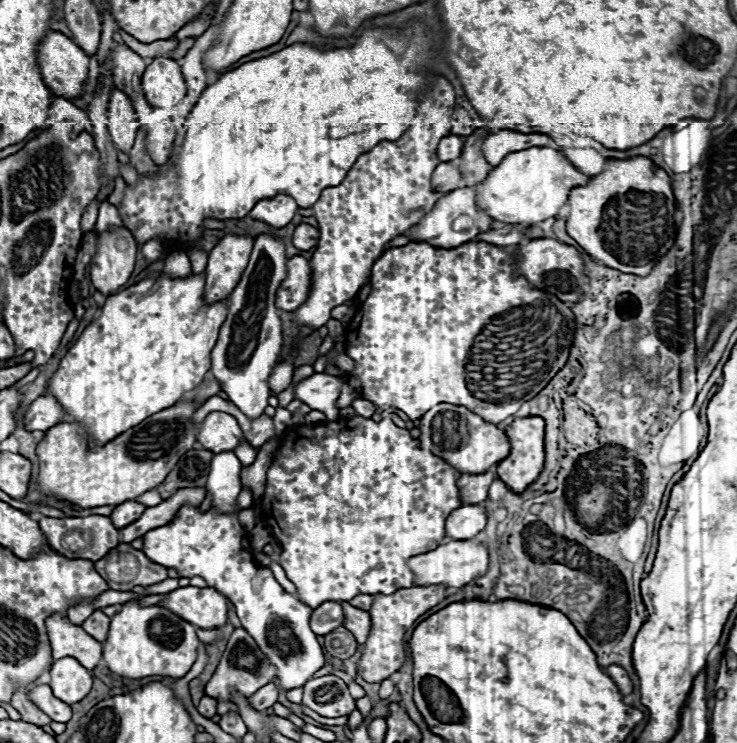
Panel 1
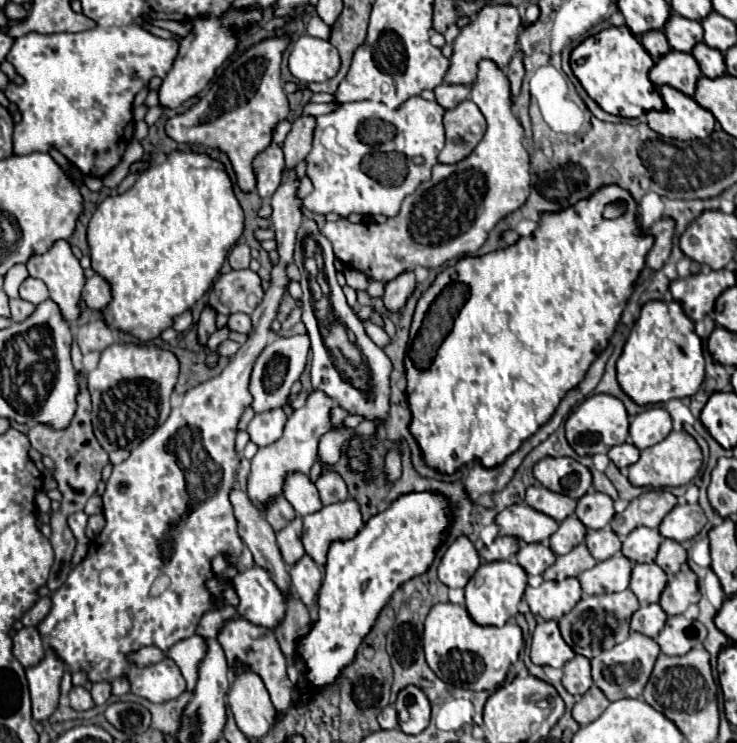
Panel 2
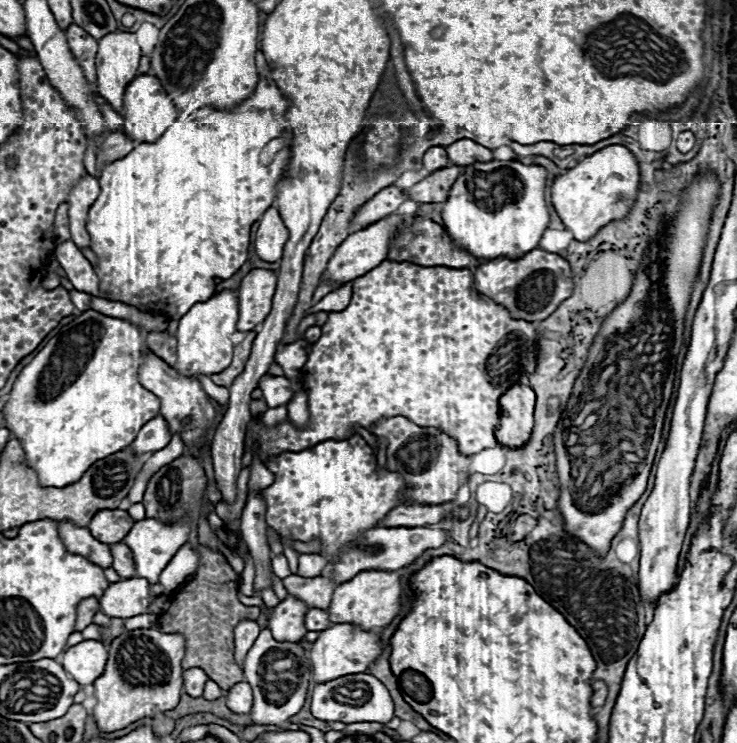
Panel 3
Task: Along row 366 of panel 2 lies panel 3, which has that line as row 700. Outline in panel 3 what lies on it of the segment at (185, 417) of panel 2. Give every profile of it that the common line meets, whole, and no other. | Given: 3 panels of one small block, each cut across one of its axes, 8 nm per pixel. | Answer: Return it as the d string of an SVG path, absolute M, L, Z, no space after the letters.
M246 682L234 684L226 692L226 706L236 714L248 714L250 706L252 706L252 690L250 690L250 686Z

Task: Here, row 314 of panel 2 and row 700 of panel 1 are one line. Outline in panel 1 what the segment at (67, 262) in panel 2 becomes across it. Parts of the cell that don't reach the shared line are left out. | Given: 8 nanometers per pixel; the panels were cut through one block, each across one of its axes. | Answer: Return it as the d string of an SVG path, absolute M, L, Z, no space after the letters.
M76 658L54 660L50 668L50 688L66 704L80 702L92 688L92 672Z

